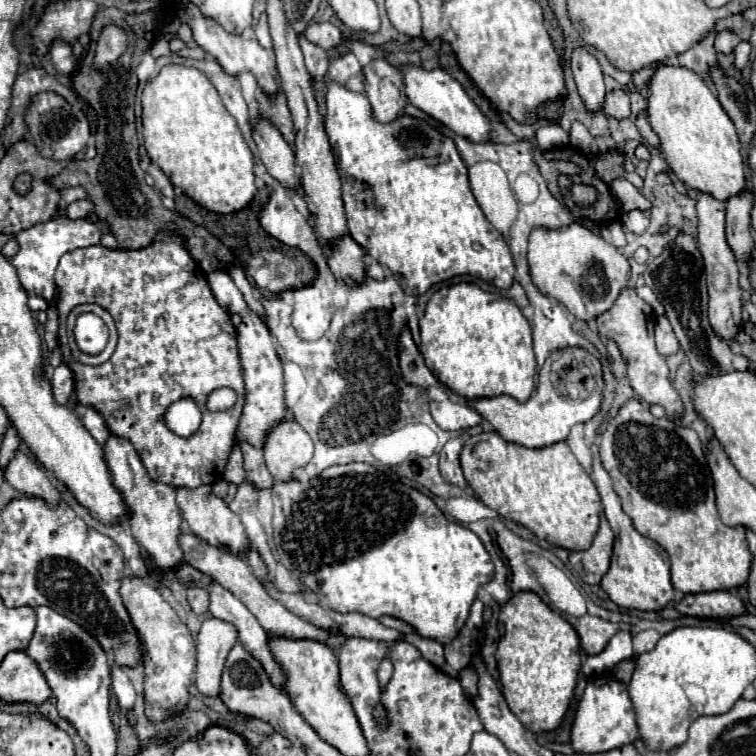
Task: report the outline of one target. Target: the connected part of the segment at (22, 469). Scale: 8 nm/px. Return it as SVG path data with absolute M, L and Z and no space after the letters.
M22 451L14 453L14 457L4 467L2 473L4 473L4 481L10 483L20 493L40 497L40 499L48 501L50 505L58 505L62 501L54 481L38 467L34 457L26 455Z

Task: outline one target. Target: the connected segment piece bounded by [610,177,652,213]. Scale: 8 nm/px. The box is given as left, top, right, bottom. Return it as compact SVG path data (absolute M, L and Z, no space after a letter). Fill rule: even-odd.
M624 177L620 179L614 179L612 185L610 185L610 191L612 195L616 197L616 201L620 203L622 211L632 211L632 209L640 209L640 211L648 211L652 207L652 203L630 183L626 181Z

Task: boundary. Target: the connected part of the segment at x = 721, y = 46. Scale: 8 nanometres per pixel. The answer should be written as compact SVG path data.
M724 29L724 31L718 31L716 33L716 41L714 41L714 47L716 47L716 51L718 53L732 53L734 51L734 47L740 43L740 39L738 39L738 35L734 33L734 31L730 31L730 29Z

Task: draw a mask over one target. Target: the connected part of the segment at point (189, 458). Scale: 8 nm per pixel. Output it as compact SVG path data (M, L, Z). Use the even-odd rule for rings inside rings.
M166 223L166 227L168 231L158 231L154 235L154 241L142 249L106 249L100 245L92 245L64 253L56 269L56 285L60 287L58 343L64 355L64 363L74 373L78 401L96 409L104 417L110 433L124 437L134 445L148 475L154 481L172 487L200 487L222 479L228 455L236 445L234 435L244 407L244 377L236 347L236 329L230 321L230 313L216 303L208 287L206 273L202 273L202 269L190 257L190 251L184 245L184 237L176 229L176 223ZM82 301L104 307L114 317L120 333L114 355L98 367L80 365L78 361L74 361L66 343L64 313L70 313ZM220 387L234 389L238 401L228 411L212 413L206 407L206 399L214 389ZM182 397L190 397L196 401L196 405L202 407L202 425L190 437L172 435L164 421L166 409Z

